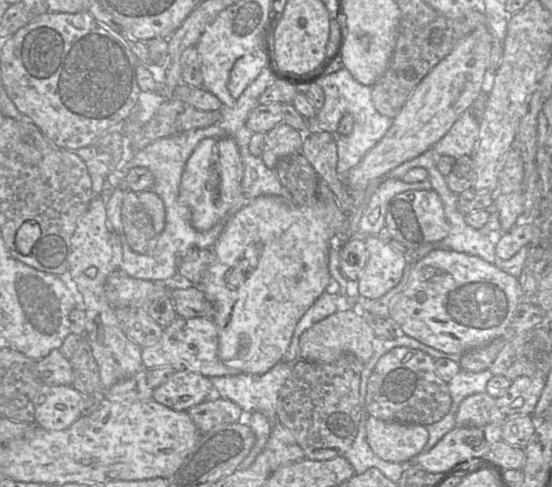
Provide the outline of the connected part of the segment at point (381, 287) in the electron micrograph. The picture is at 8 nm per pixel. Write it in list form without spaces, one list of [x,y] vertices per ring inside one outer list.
[[[369,235],[364,239],[368,260],[356,282],[356,293],[363,301],[373,301],[398,285],[409,259],[377,236]]]

